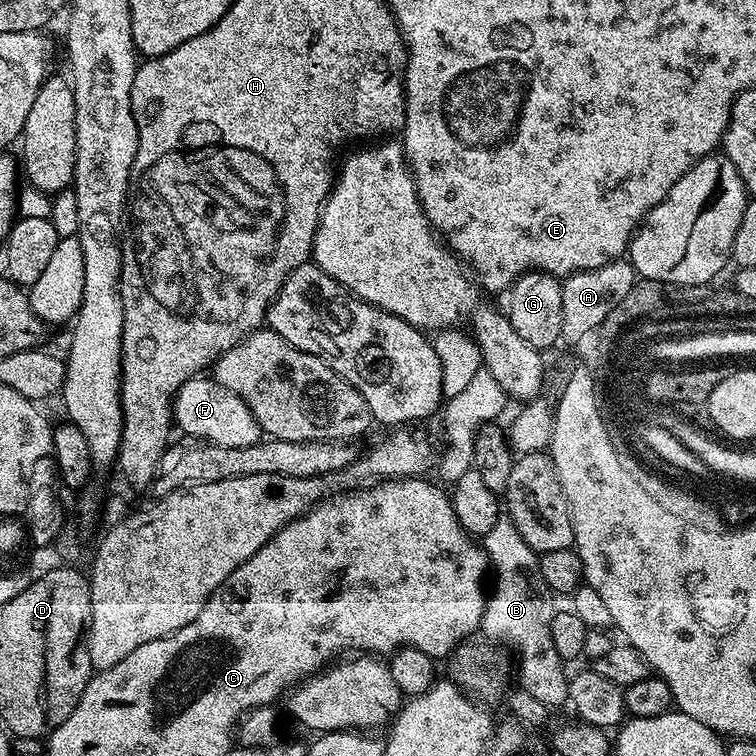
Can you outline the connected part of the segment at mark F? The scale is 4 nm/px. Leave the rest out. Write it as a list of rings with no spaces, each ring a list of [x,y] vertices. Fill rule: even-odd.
[[[201,374],[188,380],[178,389],[174,397],[174,424],[181,428],[184,436],[193,436],[196,440],[207,440],[209,444],[241,448],[251,444],[259,444],[262,433],[254,414],[250,414],[250,406],[242,402],[230,390],[226,390],[215,379]]]

